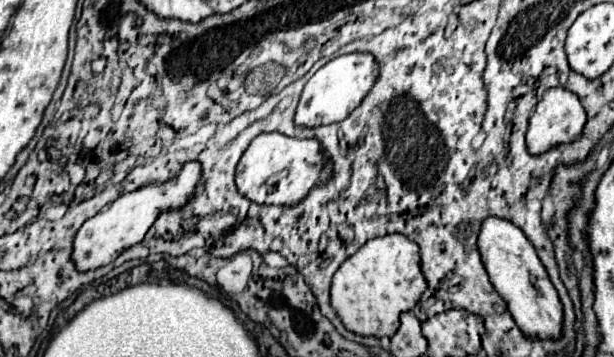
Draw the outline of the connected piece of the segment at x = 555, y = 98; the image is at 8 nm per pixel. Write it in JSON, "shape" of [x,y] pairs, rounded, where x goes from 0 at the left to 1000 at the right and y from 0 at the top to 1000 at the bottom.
{"shape":[[[907,241],[891,252],[891,263],[881,275],[881,286],[871,303],[871,319],[862,336],[862,364],[858,364],[858,420],[868,437],[881,437],[897,415],[907,415],[914,403],[927,403],[940,392],[950,375],[956,342],[956,319],[936,263],[927,252]]]}

